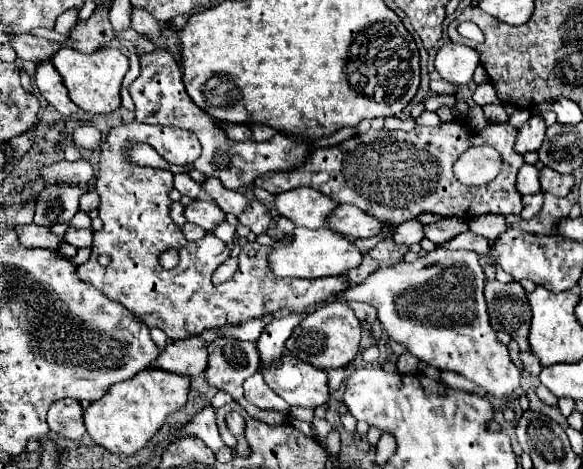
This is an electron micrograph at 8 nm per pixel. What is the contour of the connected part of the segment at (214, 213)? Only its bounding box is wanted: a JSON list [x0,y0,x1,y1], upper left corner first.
[183,199,225,233]

